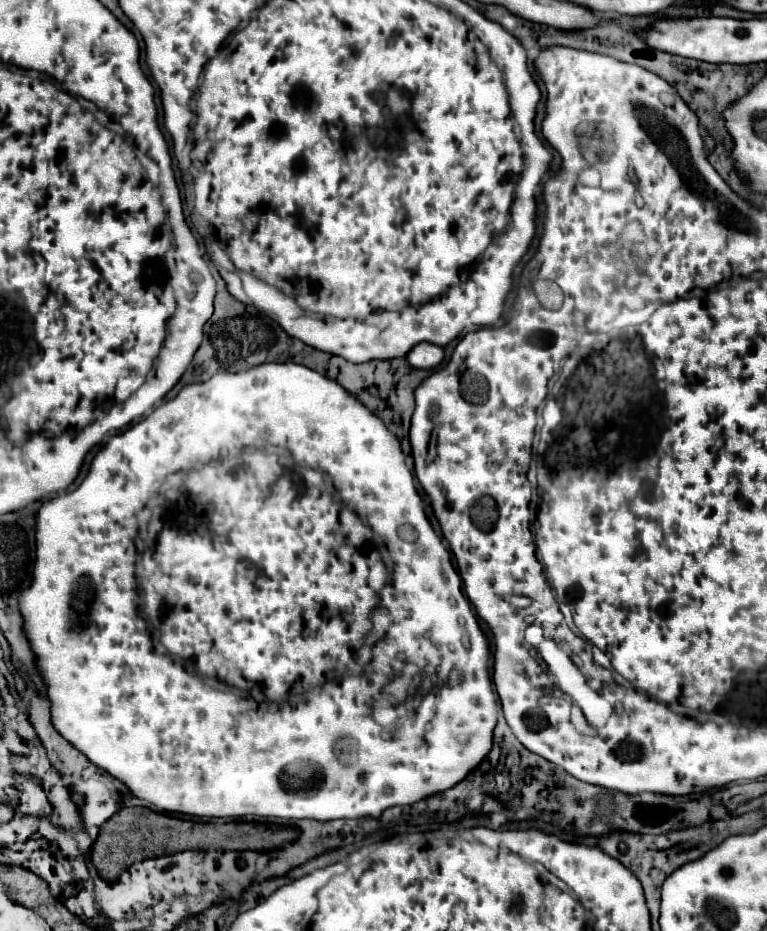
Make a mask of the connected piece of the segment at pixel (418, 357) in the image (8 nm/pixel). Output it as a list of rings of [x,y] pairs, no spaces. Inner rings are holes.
[[[420,343],[408,353],[408,363],[416,369],[436,369],[444,361],[444,349],[430,343]]]

